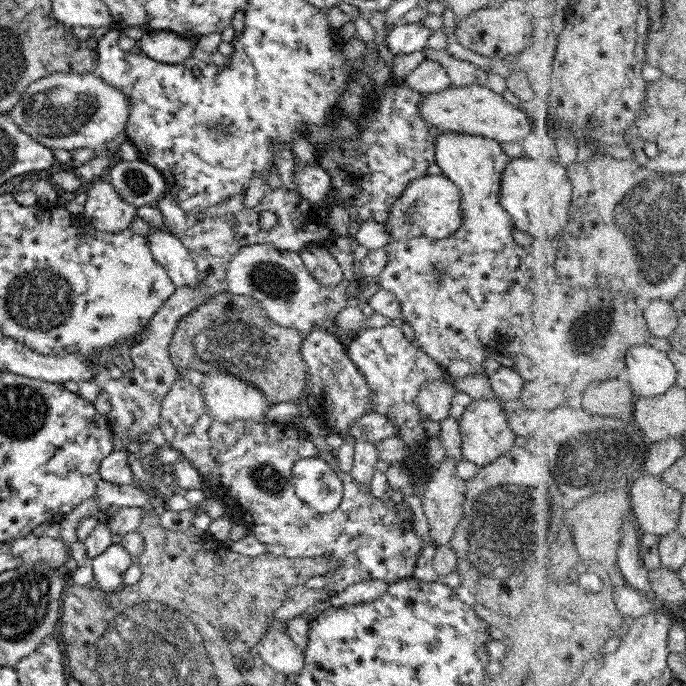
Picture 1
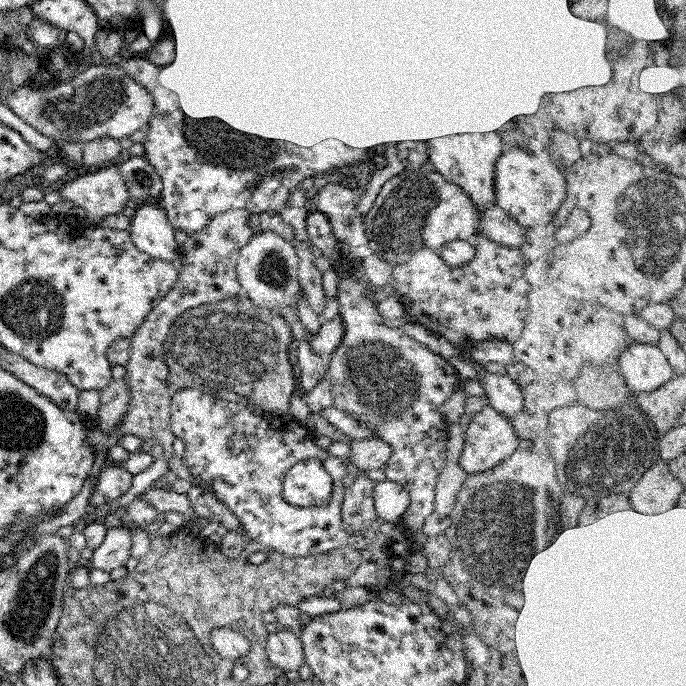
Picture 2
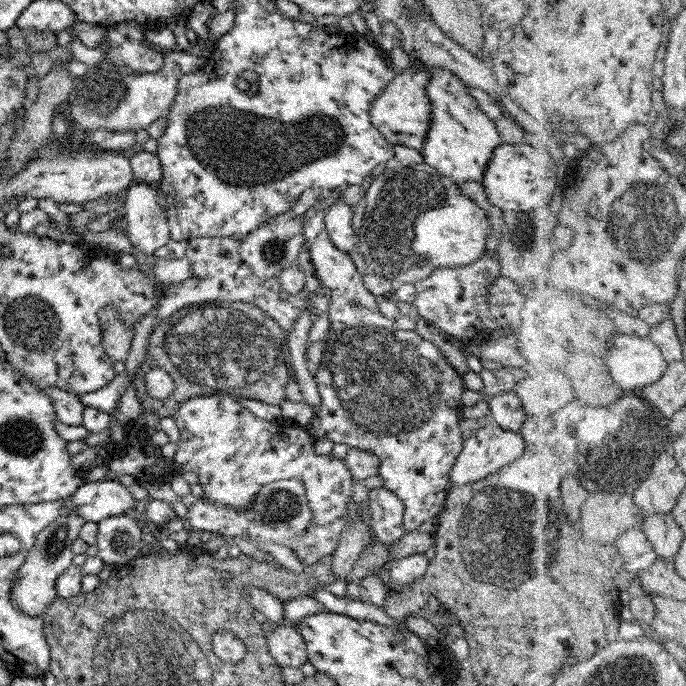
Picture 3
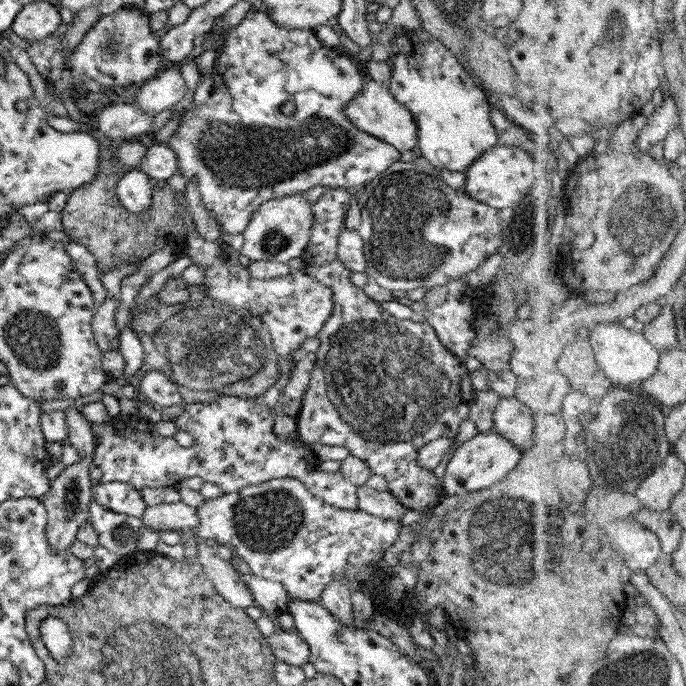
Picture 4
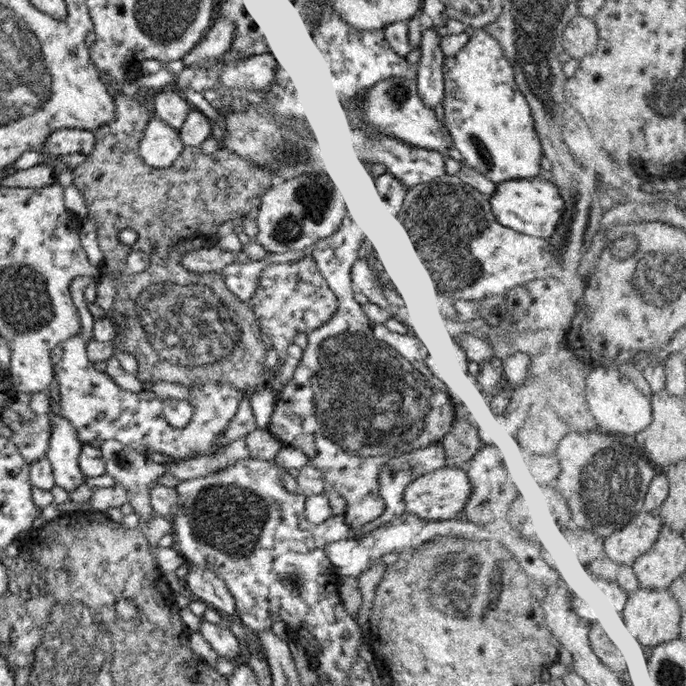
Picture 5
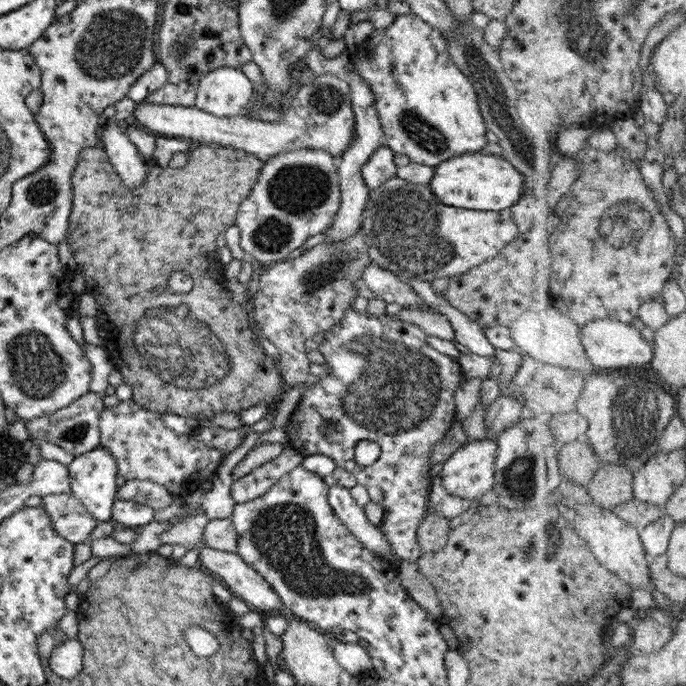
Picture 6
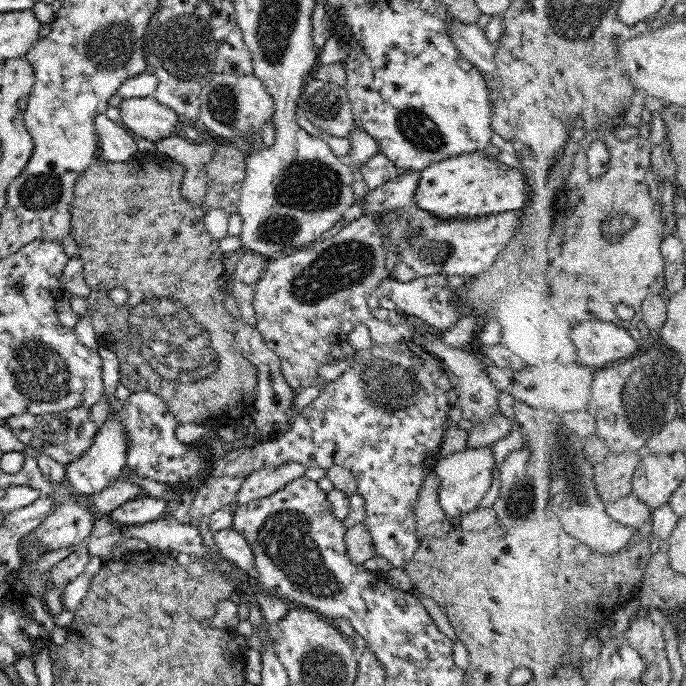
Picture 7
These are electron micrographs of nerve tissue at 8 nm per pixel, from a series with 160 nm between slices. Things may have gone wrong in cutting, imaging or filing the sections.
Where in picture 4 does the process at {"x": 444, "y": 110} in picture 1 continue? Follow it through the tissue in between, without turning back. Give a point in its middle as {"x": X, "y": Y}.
{"x": 374, "y": 111}

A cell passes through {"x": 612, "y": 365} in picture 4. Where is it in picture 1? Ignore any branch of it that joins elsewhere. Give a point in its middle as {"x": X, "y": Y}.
{"x": 651, "y": 372}

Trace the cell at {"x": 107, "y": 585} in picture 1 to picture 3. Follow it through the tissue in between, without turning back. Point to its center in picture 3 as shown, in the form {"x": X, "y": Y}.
{"x": 118, "y": 538}

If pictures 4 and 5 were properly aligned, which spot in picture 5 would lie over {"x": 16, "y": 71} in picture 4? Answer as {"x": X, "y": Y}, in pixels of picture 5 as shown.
{"x": 73, "y": 13}

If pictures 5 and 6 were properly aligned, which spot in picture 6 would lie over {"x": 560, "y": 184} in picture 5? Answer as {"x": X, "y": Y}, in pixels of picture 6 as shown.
{"x": 513, "y": 151}

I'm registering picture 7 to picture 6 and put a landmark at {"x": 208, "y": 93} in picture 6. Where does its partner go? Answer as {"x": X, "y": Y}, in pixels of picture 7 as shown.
{"x": 208, "y": 93}

